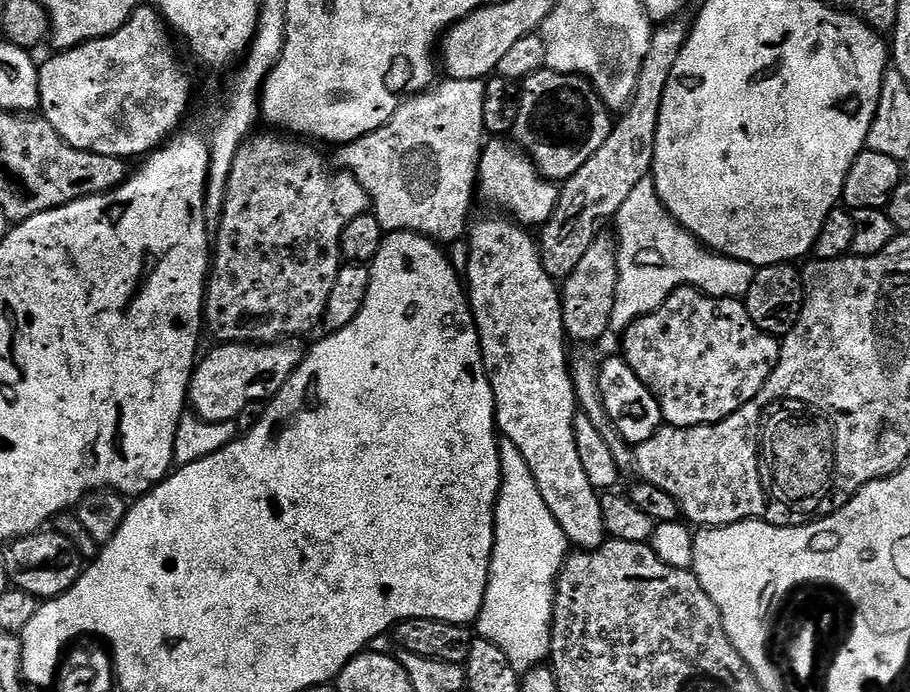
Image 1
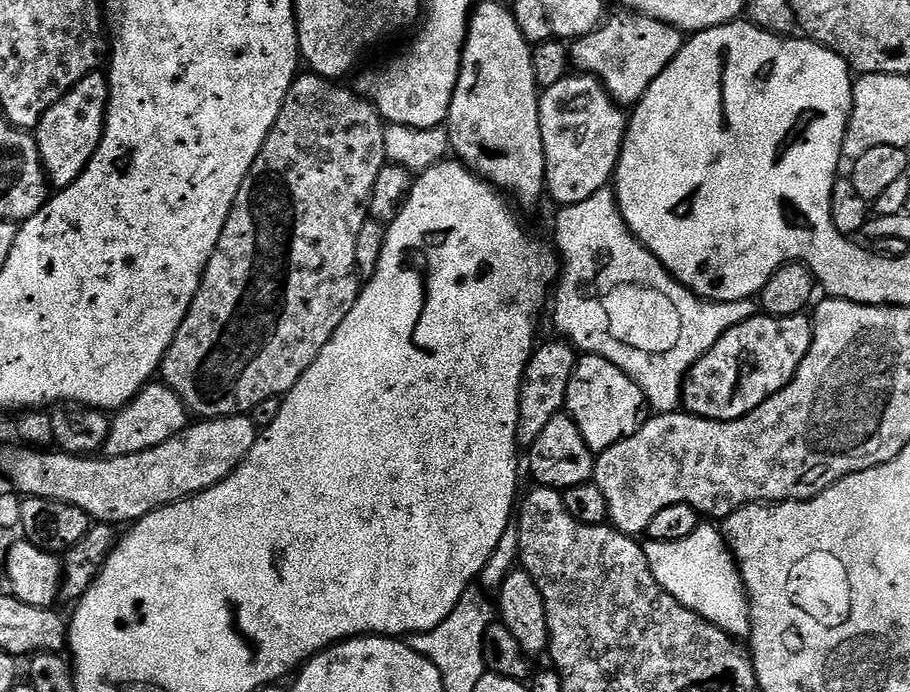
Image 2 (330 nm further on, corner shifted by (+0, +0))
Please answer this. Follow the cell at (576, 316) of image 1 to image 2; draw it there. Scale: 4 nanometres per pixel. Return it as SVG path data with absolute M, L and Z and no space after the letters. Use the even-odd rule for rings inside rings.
M556 338L553 344L543 344L541 343L528 359L528 365L520 383L516 442L524 450L531 448L533 442L542 435L542 430L549 424L550 418L559 416L565 411L566 394L578 359L577 349L563 339Z

